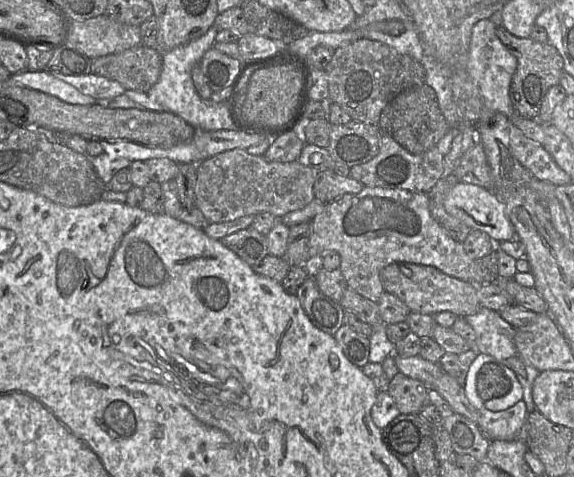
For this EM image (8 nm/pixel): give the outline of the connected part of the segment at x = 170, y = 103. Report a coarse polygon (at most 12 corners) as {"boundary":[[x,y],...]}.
{"boundary":[[212,26],[163,52],[147,92],[196,131],[234,130],[226,102],[202,99],[192,68],[213,47]]}

